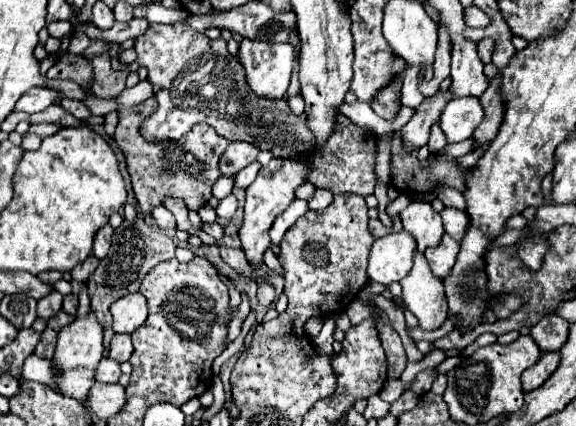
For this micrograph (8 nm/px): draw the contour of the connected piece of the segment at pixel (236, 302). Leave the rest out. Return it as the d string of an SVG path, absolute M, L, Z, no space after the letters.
M219 274L219 277L228 287L229 297L230 297L230 310L234 311L235 309L239 307L241 303L240 293L235 289L232 281L229 281L227 277L225 277L223 274Z

